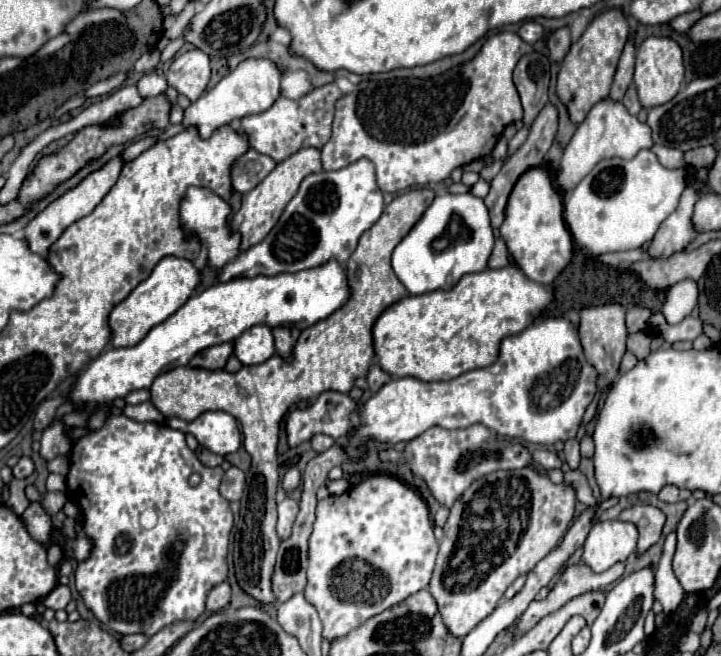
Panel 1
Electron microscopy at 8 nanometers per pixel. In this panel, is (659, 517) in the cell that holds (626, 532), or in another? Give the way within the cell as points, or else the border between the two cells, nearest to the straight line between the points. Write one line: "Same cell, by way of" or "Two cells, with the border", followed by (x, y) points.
Two cells, with the border (619, 519), (620, 521), (633, 523), (636, 526), (636, 529), (639, 533), (637, 550)

